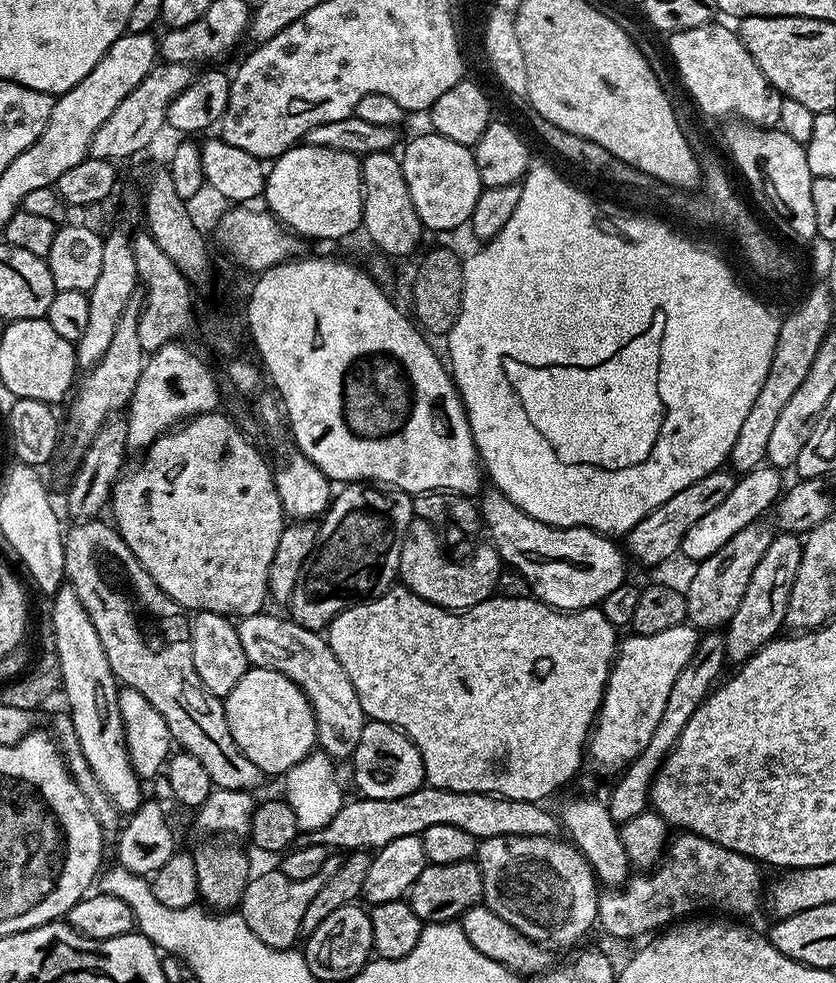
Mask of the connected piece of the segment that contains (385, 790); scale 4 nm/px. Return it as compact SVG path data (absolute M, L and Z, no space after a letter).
M380 720L367 721L350 759L350 767L352 780L360 787L359 795L364 798L402 798L425 783L424 763L419 750L399 728L383 724Z

